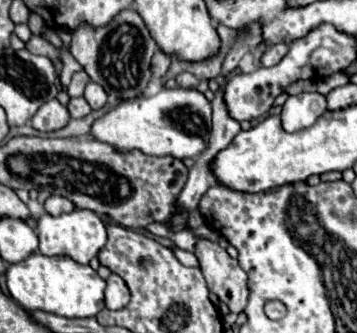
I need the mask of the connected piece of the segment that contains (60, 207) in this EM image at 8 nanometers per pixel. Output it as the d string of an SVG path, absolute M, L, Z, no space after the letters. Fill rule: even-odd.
M50 196L44 202L44 212L50 216L60 216L60 214L72 212L72 210L74 210L74 204L70 204L70 200L66 200L62 196Z

